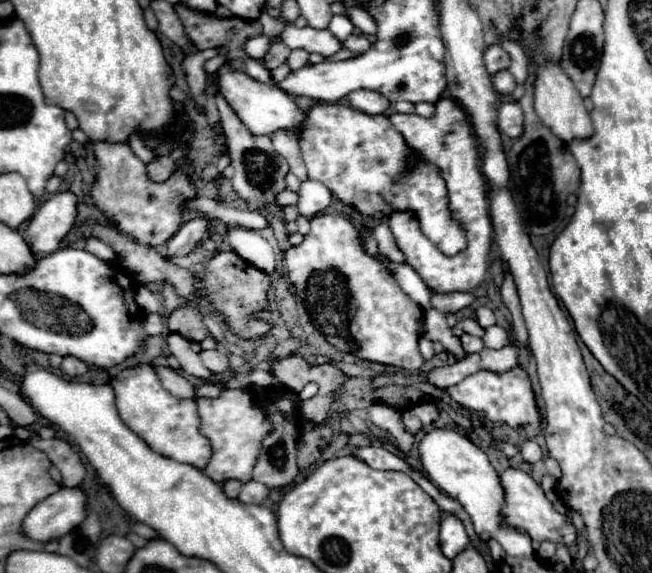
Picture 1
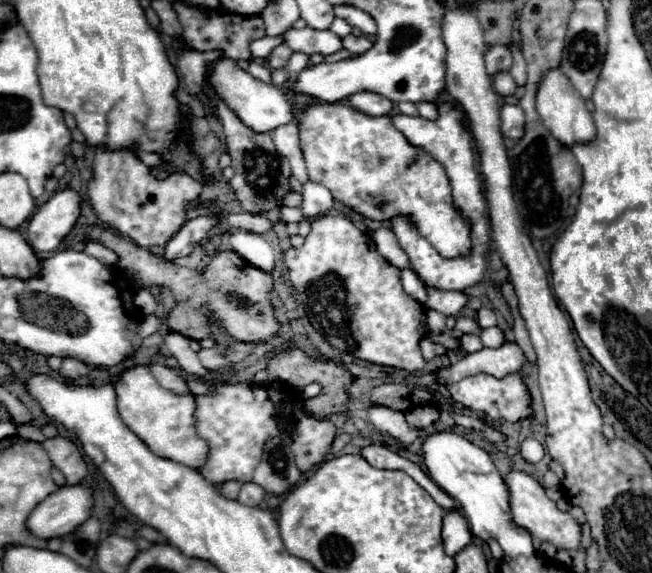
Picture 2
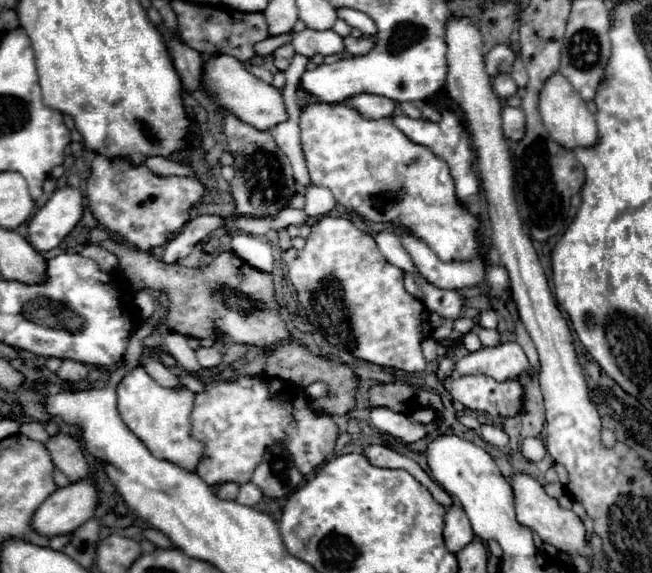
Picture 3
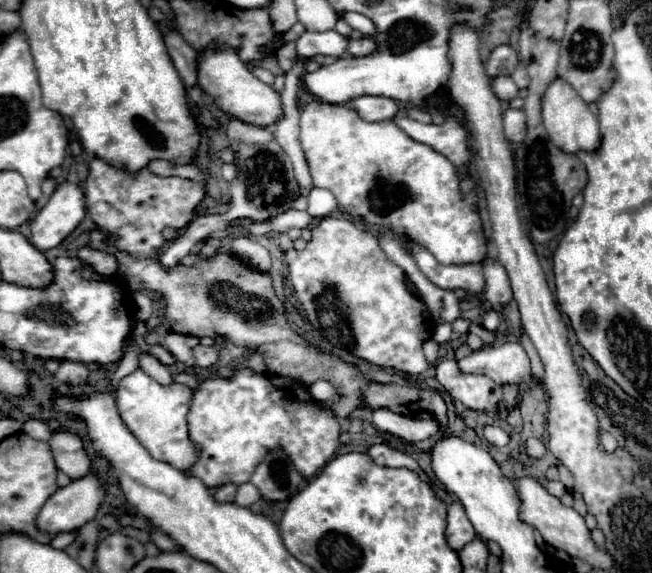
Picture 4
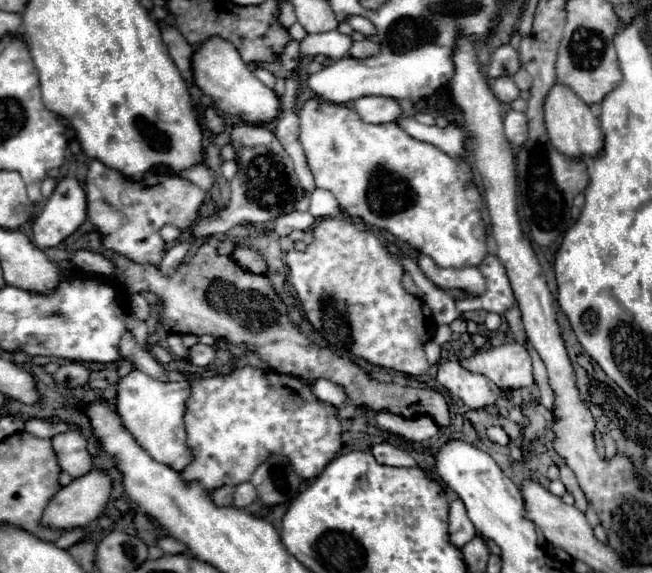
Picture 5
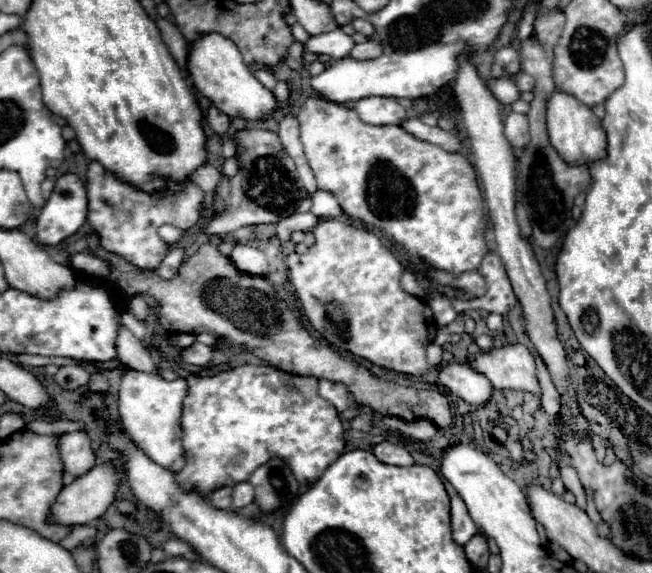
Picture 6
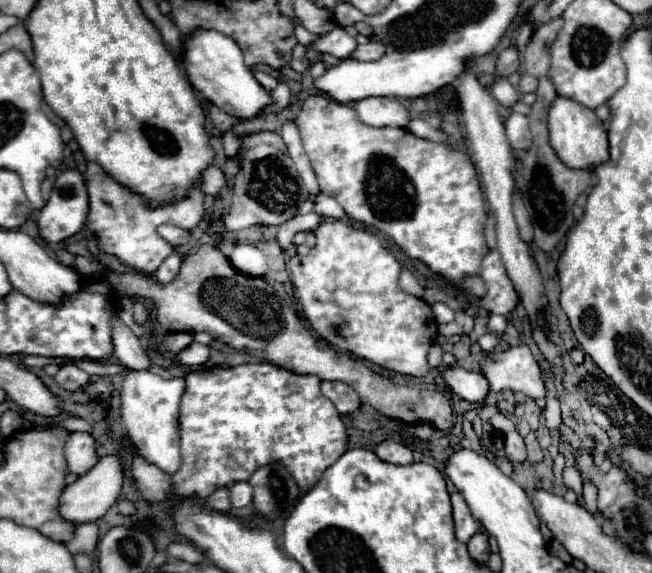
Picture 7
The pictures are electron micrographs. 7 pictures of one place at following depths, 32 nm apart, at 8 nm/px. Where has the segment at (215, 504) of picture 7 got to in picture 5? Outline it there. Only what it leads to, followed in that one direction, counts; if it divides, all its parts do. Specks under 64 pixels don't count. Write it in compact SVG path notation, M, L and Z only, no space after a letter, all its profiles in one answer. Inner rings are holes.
M222 486L212 492L212 500L220 506L230 506L234 500L234 486Z

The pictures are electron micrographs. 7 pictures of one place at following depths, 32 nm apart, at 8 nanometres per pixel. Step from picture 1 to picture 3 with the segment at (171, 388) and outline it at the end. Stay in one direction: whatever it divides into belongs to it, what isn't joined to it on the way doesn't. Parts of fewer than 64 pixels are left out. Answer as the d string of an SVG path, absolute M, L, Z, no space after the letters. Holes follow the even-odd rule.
M146 358L146 362L142 364L144 368L148 368L148 374L164 388L182 388L182 382L178 380L178 376L166 368L162 362L158 362L156 358Z

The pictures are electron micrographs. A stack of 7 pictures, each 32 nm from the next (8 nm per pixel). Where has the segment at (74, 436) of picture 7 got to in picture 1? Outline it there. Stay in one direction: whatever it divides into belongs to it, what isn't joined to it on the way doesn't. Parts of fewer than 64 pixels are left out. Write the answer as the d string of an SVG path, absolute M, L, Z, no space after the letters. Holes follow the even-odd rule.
M30 438L28 440L34 448L42 450L50 462L60 470L62 474L62 486L66 488L76 488L80 486L86 468L80 462L80 456L72 450L72 446L60 438L50 438L50 440L42 440L42 438Z

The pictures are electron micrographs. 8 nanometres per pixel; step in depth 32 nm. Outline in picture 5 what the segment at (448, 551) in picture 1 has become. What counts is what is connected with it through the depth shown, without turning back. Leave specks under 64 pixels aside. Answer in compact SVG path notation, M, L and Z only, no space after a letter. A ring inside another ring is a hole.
M458 498L450 502L448 534L450 534L450 542L452 542L456 548L462 548L466 542L470 542L470 540L476 536L474 524L468 520L466 508L464 508L462 500L458 500Z

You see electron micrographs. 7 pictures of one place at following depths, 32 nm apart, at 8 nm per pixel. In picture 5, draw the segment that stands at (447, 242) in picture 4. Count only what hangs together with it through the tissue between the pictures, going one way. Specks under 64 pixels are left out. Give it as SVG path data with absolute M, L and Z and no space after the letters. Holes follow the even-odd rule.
M320 98L308 100L300 116L300 142L306 150L308 166L314 174L316 188L330 190L342 212L352 218L362 218L368 226L378 226L406 242L412 250L424 252L446 268L478 266L486 256L486 230L480 216L482 198L472 182L472 172L466 160L444 156L432 144L424 144L408 136L398 124L366 124L360 116L342 104L324 102Z

